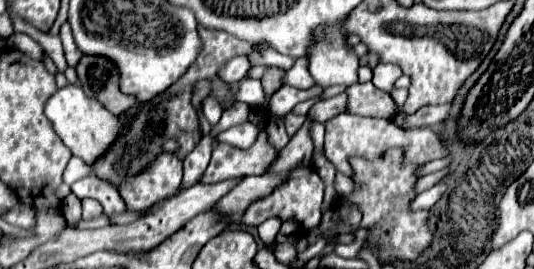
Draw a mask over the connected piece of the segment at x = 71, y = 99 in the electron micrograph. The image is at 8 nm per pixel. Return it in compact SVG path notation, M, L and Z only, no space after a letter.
M68 82L64 88L58 88L46 100L44 110L56 134L62 138L62 142L72 150L74 156L80 156L86 164L92 164L98 156L102 156L112 146L116 136L120 134L116 116L110 114L106 108L102 108L96 100L88 98L78 84Z

